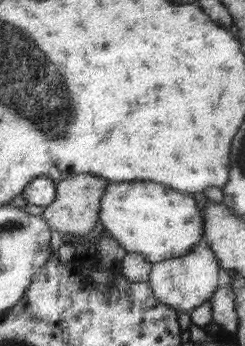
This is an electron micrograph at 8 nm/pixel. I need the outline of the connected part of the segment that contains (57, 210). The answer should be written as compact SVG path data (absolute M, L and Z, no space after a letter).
M80 174L58 181L58 200L44 207L41 214L61 236L70 234L75 240L78 236L87 236L98 222L102 196L110 182L92 174Z

